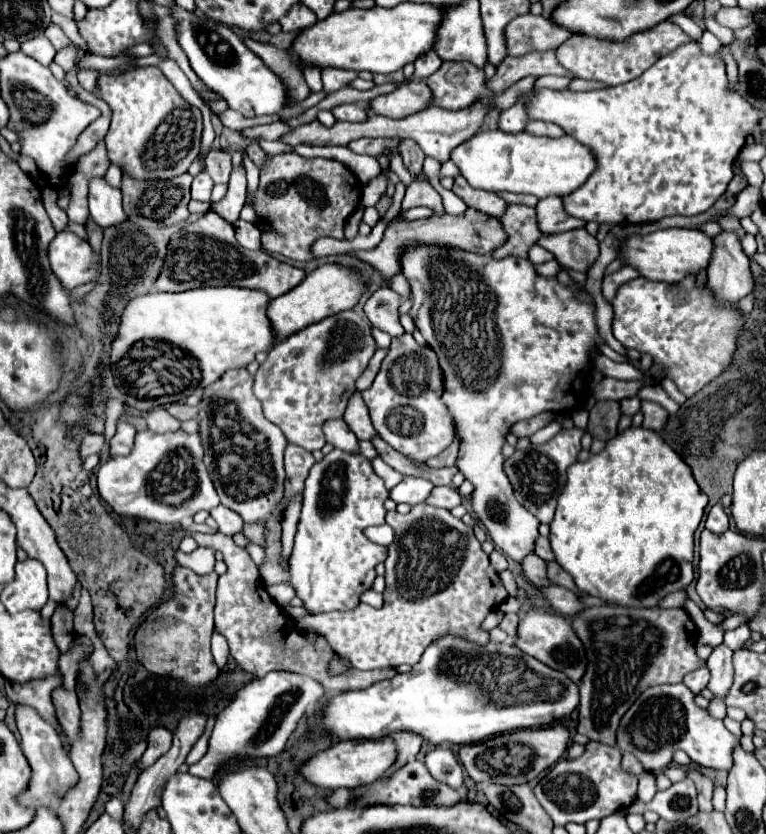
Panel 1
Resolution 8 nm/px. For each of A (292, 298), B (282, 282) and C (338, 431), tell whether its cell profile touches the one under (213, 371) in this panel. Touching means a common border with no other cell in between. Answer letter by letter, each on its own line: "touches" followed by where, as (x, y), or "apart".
A: touches (269, 321)
B: touches (216, 286)
C: apart

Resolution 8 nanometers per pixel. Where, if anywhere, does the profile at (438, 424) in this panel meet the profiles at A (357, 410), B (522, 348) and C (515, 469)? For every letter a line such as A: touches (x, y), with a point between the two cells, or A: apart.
A: touches (368, 414)
B: touches (444, 387)
C: apart

